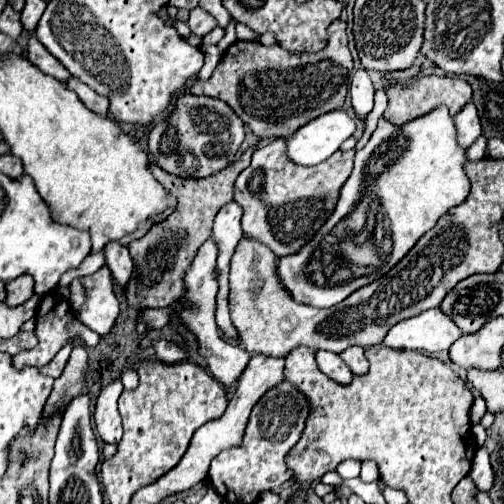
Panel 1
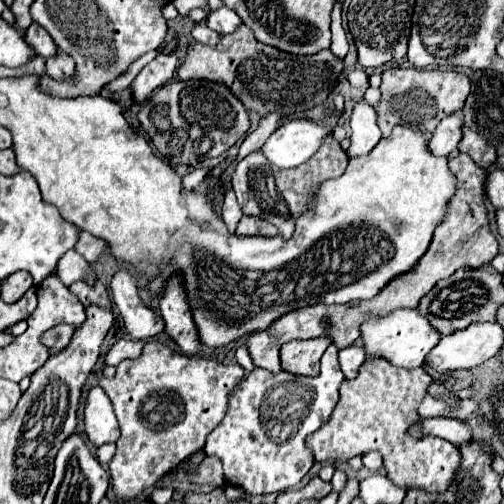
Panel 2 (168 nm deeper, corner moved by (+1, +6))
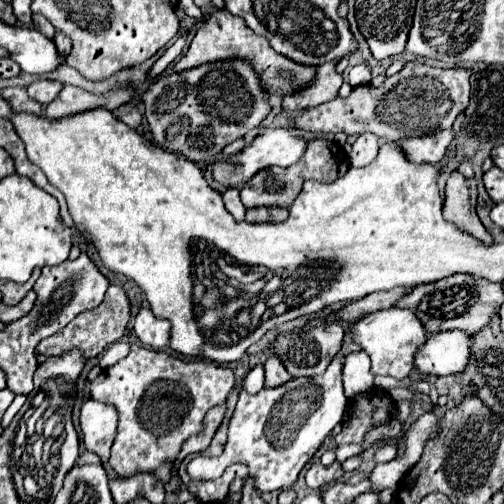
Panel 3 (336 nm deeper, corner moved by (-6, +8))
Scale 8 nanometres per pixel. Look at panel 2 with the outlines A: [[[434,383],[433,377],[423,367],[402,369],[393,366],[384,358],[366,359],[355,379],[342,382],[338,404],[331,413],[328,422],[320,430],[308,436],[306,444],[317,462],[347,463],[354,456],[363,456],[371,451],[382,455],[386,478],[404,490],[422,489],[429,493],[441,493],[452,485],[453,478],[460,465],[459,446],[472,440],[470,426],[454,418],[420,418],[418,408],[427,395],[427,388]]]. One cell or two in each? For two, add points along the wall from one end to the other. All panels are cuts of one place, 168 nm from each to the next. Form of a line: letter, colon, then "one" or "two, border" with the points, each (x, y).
A: two, border (420, 420), (410, 429), (413, 437), (435, 435), (457, 447)

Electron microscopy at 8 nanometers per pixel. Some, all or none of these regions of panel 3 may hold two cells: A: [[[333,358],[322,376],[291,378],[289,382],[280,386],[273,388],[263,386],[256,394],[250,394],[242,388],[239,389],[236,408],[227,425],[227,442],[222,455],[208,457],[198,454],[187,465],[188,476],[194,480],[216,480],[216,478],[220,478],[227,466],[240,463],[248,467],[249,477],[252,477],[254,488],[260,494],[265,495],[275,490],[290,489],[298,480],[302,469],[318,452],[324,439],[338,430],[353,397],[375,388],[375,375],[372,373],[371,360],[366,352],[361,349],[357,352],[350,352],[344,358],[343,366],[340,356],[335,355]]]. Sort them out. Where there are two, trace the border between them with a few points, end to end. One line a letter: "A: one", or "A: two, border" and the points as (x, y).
A: two, border (343, 366), (340, 378), (344, 393), (350, 401)

